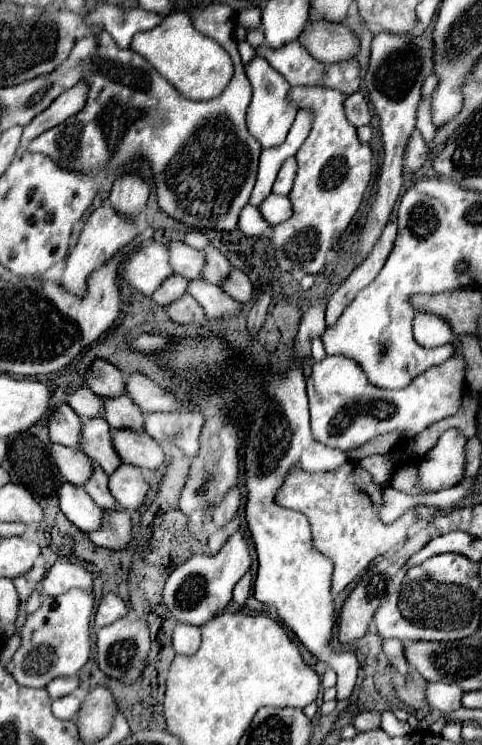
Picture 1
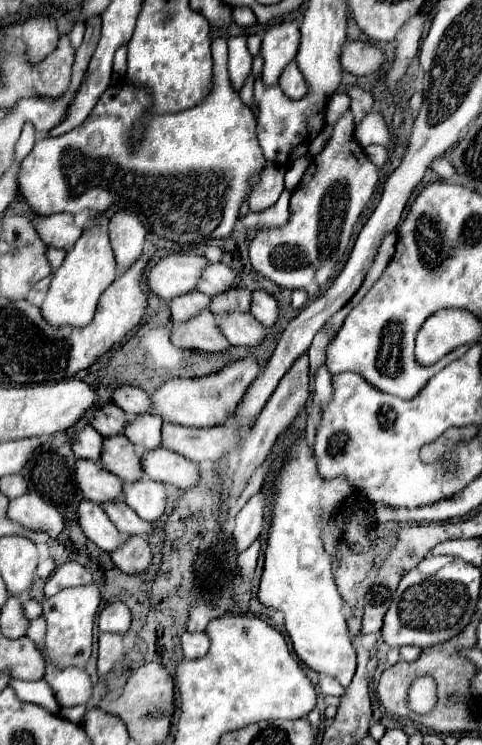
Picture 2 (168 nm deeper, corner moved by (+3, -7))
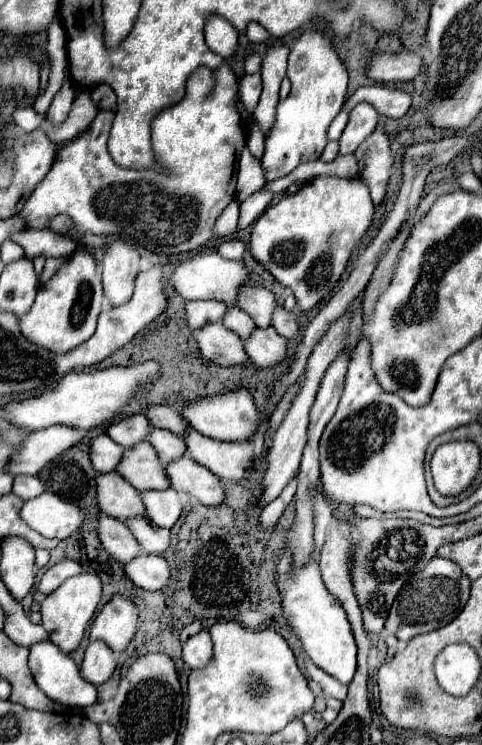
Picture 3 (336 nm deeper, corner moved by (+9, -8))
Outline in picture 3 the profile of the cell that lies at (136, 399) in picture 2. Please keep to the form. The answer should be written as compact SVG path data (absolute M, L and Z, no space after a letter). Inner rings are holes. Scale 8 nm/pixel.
M152 404L146 408L144 416L150 420L150 424L154 428L166 428L178 436L184 434L184 428L188 426L184 422L182 416L178 416L178 410L172 408L172 406L166 406L166 404Z

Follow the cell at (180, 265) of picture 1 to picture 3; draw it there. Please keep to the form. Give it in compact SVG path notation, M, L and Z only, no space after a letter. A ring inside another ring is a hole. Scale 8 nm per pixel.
M244 284L240 292L236 294L236 306L242 308L250 318L256 322L256 326L266 328L270 326L270 316L276 306L274 294L258 284Z

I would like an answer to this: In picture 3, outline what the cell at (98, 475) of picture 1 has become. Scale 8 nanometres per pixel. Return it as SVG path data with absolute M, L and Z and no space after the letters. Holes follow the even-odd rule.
M134 516L126 520L126 526L130 528L130 532L134 534L134 538L138 540L142 552L152 552L152 554L164 554L164 550L168 548L170 542L170 530L160 528L150 524L150 520L142 518L142 516Z

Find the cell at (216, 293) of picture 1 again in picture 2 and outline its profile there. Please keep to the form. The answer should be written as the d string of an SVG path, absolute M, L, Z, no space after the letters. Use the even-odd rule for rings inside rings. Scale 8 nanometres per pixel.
M230 313L216 317L220 331L232 345L256 347L266 339L266 327L250 313Z

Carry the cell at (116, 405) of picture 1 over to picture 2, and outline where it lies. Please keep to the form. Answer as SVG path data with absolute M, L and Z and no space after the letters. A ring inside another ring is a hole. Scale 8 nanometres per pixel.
M138 415L130 421L124 435L138 447L138 451L152 451L162 445L162 423L160 415Z

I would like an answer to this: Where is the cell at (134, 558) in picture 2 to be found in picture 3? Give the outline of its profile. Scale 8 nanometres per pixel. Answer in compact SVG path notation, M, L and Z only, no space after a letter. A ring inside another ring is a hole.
M138 554L134 560L124 564L124 572L132 584L146 590L160 590L170 580L168 564L158 554Z

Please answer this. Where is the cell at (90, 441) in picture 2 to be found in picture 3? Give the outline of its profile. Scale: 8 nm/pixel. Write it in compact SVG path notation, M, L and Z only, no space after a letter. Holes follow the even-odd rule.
M100 434L90 442L90 462L96 472L114 472L124 448L106 434Z

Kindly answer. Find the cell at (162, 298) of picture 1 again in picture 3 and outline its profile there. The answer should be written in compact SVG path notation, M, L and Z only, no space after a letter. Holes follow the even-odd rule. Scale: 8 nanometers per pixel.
M200 300L200 302L186 302L186 324L190 330L196 330L208 322L218 322L220 316L226 312L226 304L218 300Z

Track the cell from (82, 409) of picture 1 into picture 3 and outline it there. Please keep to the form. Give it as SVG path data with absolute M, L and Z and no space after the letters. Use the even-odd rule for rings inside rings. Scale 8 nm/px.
M132 414L132 416L122 416L116 422L112 422L106 430L106 434L120 446L132 448L132 444L138 444L146 440L148 432L152 426L148 424L144 414Z

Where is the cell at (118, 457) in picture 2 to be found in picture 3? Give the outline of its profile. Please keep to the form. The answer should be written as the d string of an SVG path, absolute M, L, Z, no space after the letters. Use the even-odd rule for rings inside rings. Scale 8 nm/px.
M140 442L124 450L116 472L126 478L136 490L162 490L168 488L168 478L164 476L164 466L158 462L154 448Z

